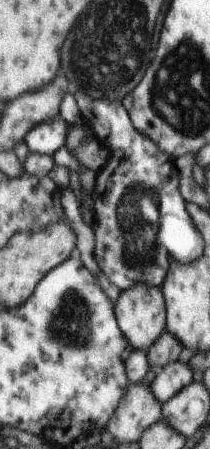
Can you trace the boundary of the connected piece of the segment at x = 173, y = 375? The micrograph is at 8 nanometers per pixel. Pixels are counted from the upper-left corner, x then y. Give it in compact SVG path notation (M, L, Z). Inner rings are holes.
M184 358L156 371L151 382L151 390L155 398L164 404L193 382L193 371Z

